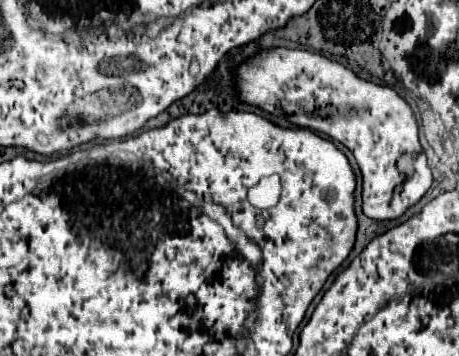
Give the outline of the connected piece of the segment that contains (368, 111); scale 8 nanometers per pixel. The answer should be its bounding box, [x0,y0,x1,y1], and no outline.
[234,48,432,220]

